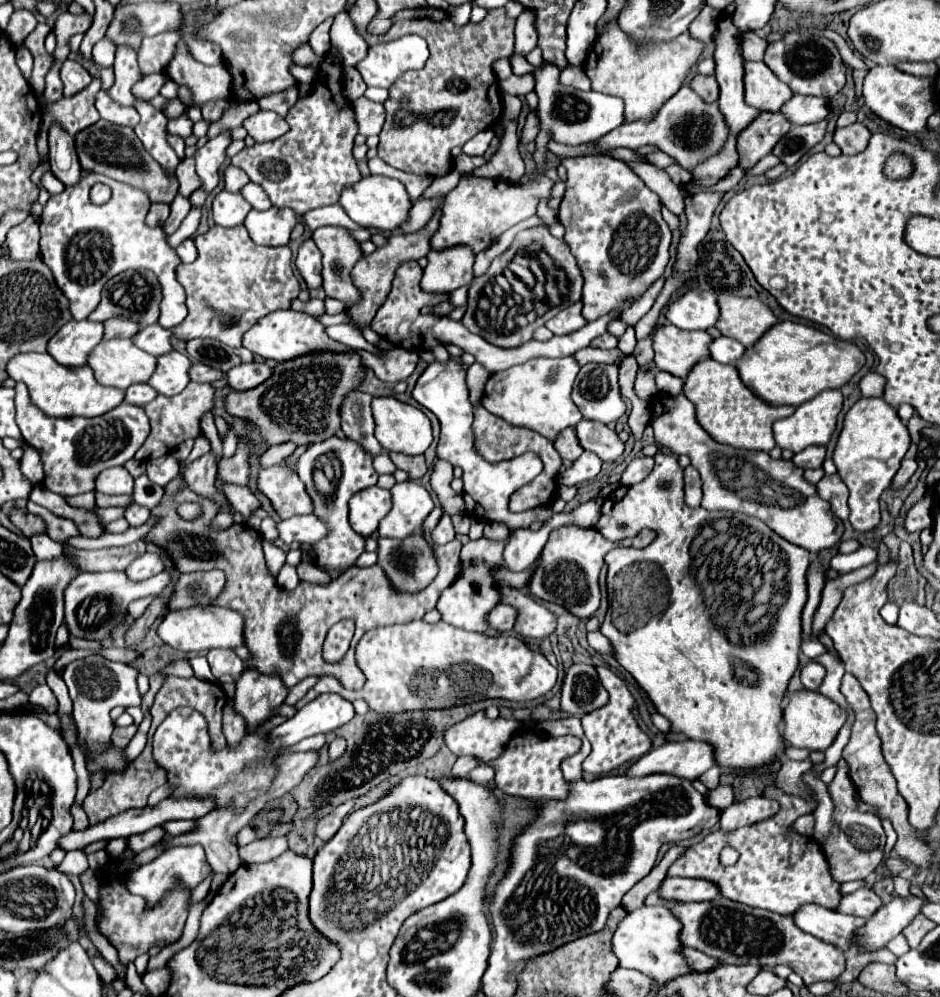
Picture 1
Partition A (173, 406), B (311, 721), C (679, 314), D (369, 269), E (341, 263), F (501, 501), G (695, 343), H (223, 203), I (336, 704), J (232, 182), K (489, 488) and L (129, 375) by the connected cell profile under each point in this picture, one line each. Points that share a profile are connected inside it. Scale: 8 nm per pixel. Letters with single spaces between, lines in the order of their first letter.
A
B I
C
D
E
F K
G
H
J
L

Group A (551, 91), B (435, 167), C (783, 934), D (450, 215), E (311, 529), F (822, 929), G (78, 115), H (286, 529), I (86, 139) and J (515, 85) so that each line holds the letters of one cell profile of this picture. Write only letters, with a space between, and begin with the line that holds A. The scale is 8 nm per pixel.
A
B
C
D
E H
F
G
I
J

